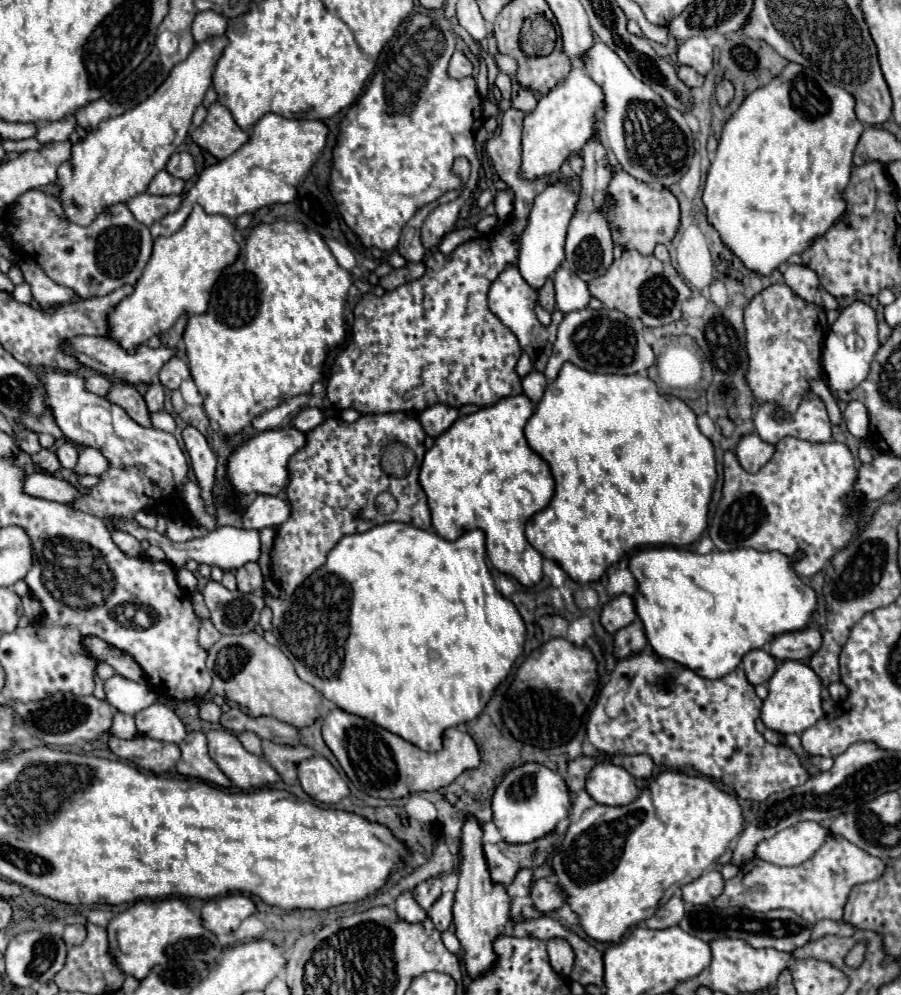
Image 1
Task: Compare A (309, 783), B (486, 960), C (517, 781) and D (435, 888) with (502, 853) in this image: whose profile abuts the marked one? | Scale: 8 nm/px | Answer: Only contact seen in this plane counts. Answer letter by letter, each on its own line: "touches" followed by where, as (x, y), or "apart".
A: apart
B: touches (489, 869)
C: touches (529, 841)
D: apart

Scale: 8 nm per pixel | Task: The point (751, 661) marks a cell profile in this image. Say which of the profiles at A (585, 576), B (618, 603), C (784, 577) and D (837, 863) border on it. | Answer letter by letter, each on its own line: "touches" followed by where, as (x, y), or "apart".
A: apart
B: apart
C: touches (748, 652)
D: apart

